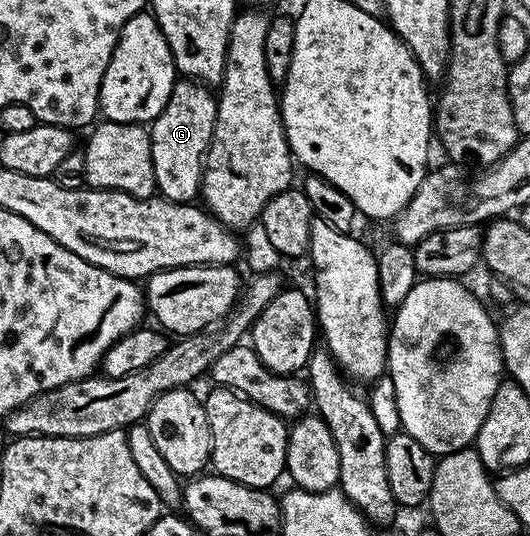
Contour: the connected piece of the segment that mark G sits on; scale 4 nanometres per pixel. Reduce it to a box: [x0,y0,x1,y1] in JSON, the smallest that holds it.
[148,78,217,202]

